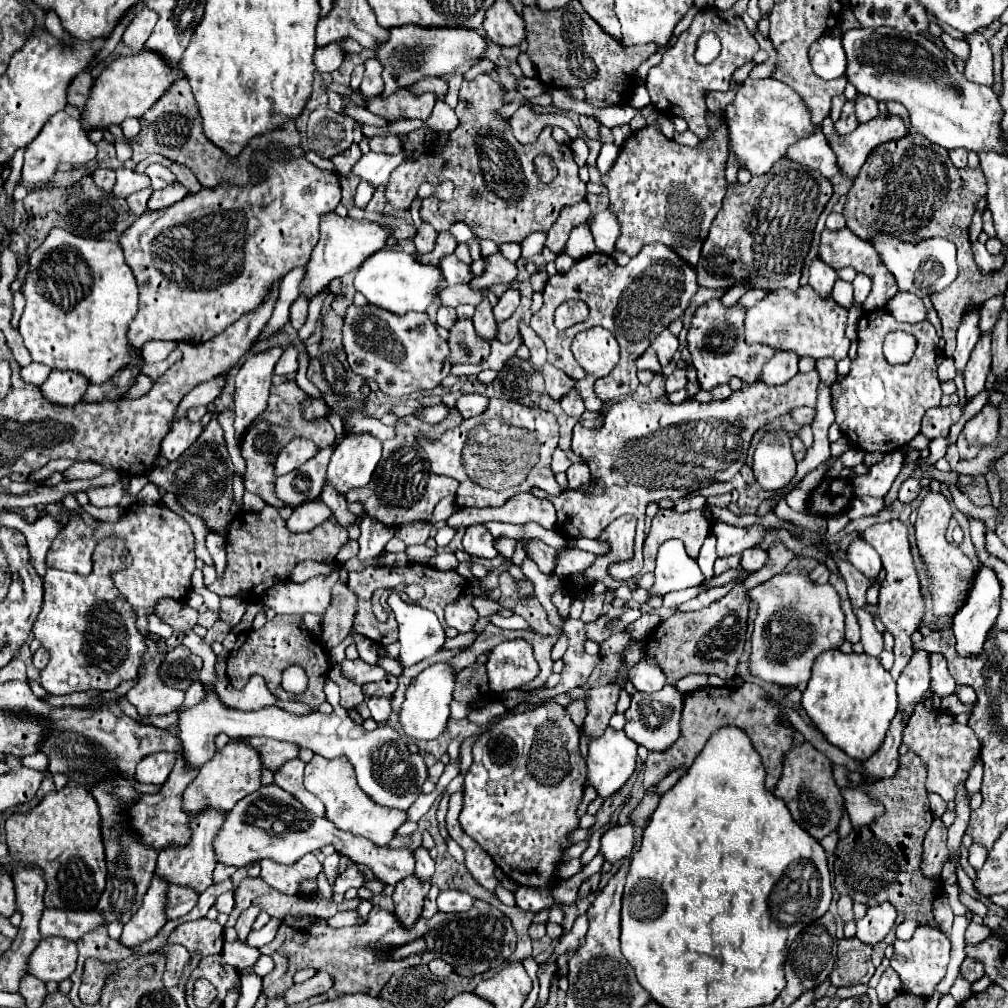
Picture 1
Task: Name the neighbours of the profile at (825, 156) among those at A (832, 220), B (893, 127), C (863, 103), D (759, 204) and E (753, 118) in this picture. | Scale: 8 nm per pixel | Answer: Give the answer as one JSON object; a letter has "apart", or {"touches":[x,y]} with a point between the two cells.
{"A":"apart","B":{"touches":[830,148]},"C":"apart","D":{"touches":[807,166]},"E":{"touches":[797,141]}}

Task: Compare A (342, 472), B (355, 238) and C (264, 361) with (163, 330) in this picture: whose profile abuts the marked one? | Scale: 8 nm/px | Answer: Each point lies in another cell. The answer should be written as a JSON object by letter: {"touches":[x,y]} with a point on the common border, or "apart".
{"A":"apart","B":{"touches":[318,236]},"C":"apart"}

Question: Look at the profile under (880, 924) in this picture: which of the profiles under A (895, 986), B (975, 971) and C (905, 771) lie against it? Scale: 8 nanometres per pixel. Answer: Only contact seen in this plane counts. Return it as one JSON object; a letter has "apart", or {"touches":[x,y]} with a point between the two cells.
{"A":"apart","B":"apart","C":{"touches":[890,904]}}

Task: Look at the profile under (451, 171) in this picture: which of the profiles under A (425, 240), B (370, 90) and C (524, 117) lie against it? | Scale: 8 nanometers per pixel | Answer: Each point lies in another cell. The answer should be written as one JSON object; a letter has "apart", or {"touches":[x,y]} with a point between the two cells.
{"A":{"touches":[432,226]},"B":"apart","C":{"touches":[520,141]}}

